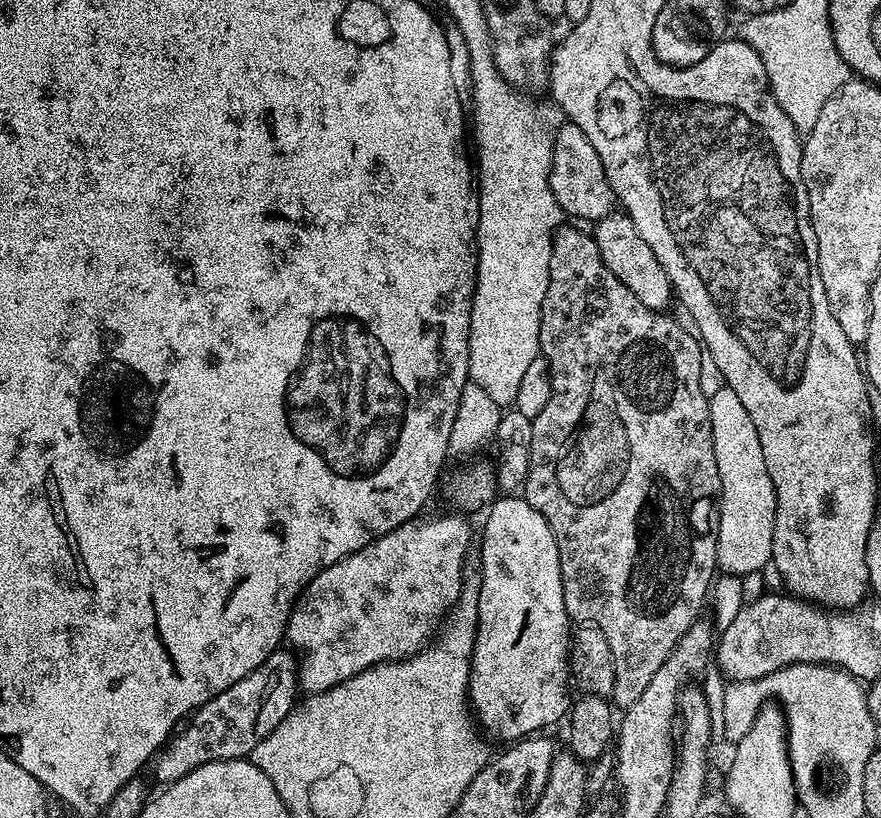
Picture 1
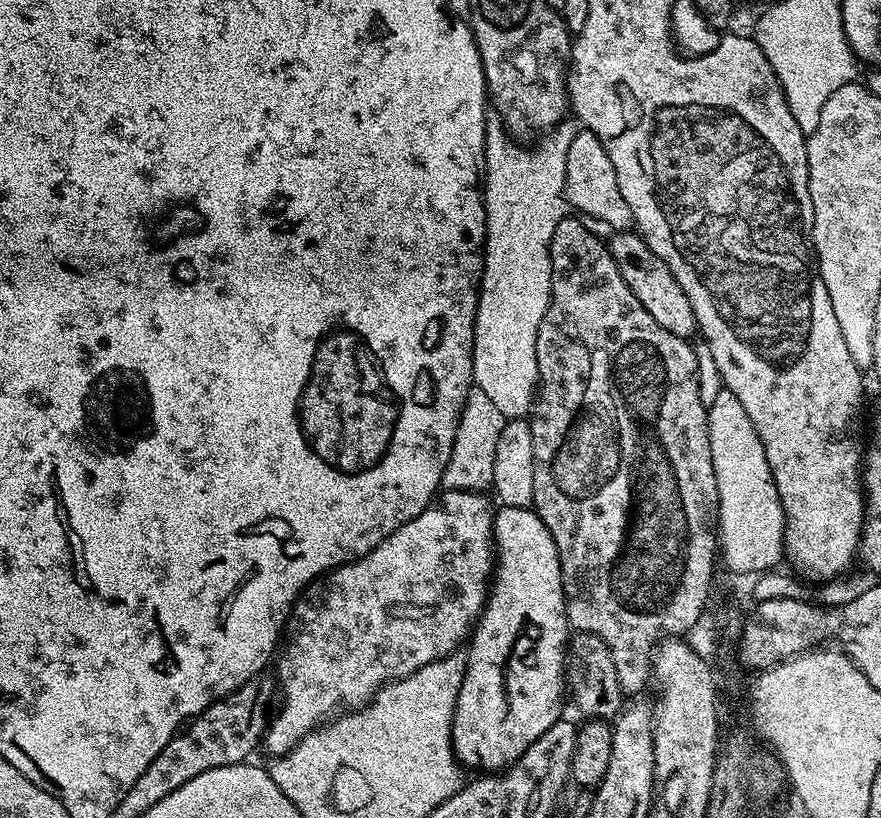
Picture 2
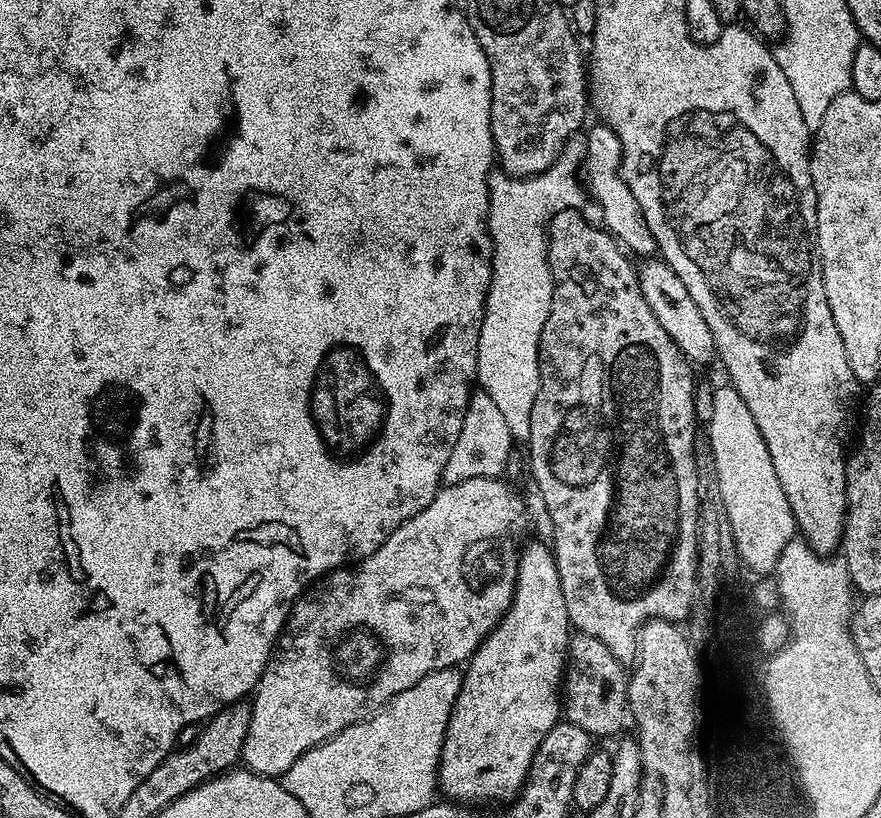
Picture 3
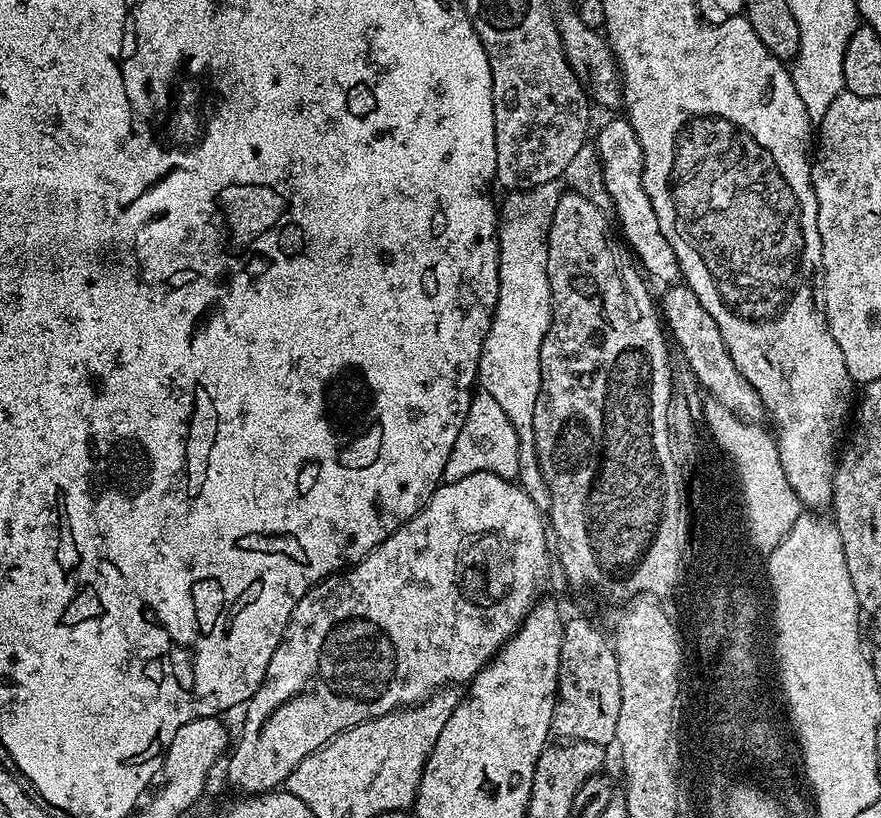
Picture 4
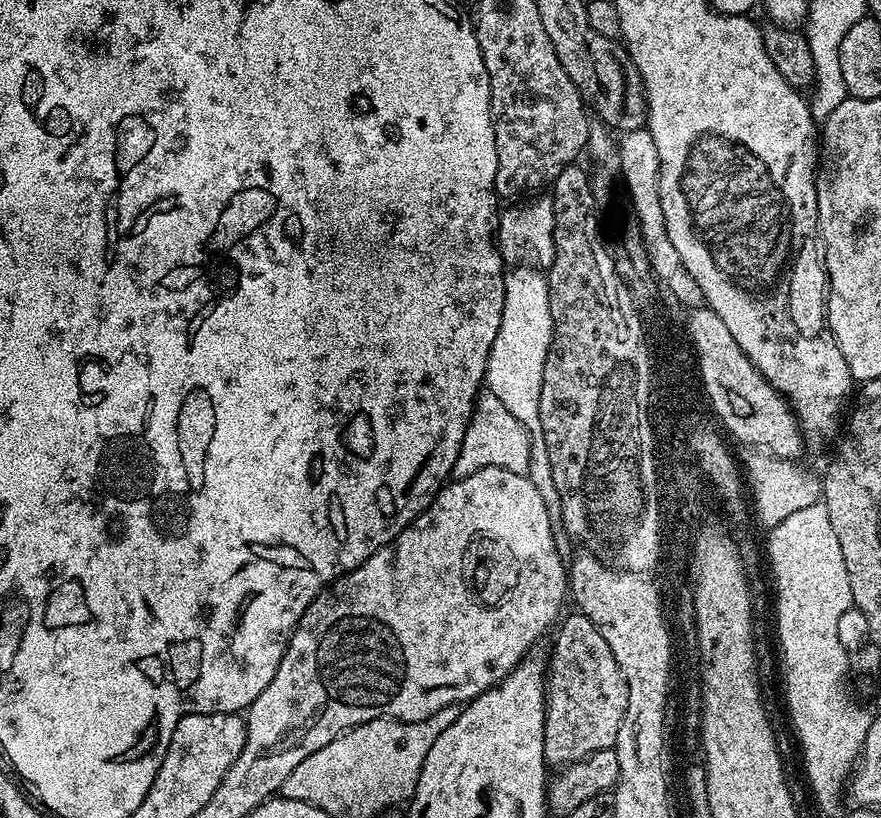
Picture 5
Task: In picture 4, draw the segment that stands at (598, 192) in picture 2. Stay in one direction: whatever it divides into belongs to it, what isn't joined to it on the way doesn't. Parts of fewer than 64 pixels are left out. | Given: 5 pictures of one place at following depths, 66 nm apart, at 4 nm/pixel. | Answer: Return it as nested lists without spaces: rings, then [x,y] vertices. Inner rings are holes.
[[[620,118],[601,126],[596,140],[594,136],[594,147],[602,166],[604,192],[612,199],[612,204],[616,207],[616,216],[620,219],[620,228],[624,231],[623,243],[628,243],[632,247],[633,254],[637,256],[637,263],[650,278],[656,278],[664,286],[677,283],[681,279],[677,255],[671,249],[670,242],[667,242],[658,218],[655,217],[649,195],[642,186],[644,155],[638,136],[634,134],[627,119]]]

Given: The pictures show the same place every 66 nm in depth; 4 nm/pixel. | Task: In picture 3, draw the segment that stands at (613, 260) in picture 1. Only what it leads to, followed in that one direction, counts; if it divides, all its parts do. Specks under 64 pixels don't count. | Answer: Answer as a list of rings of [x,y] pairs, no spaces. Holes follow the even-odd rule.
[[[644,258],[639,261],[635,269],[636,278],[640,283],[642,298],[646,298],[646,306],[654,310],[658,318],[658,326],[670,334],[670,338],[682,350],[682,354],[693,365],[708,364],[711,360],[717,359],[716,347],[714,346],[714,334],[710,334],[710,326],[706,326],[706,318],[702,318],[702,310],[698,310],[698,305],[694,298],[690,298],[690,290],[670,270],[668,263],[659,258]]]

